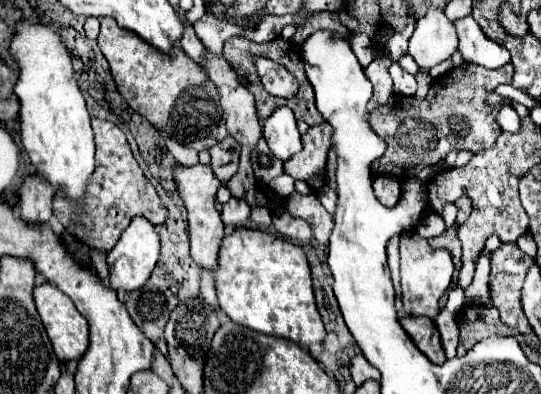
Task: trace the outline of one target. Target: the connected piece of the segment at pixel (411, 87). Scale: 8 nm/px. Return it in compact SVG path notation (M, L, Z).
M397 63L391 65L389 73L391 73L391 79L395 83L395 93L399 93L399 95L415 95L415 77L413 75L403 71Z

